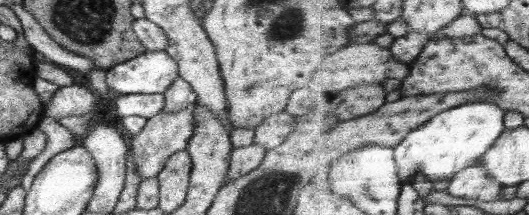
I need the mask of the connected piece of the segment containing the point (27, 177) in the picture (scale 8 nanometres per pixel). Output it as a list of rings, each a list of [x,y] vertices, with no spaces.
[[[43,116],[35,129],[41,130],[46,136],[45,150],[31,161],[28,170],[22,177],[20,186],[27,191],[33,185],[33,179],[43,170],[47,163],[63,151],[71,149],[77,145],[78,142],[74,140],[73,134],[66,127],[63,127],[55,118]]]

